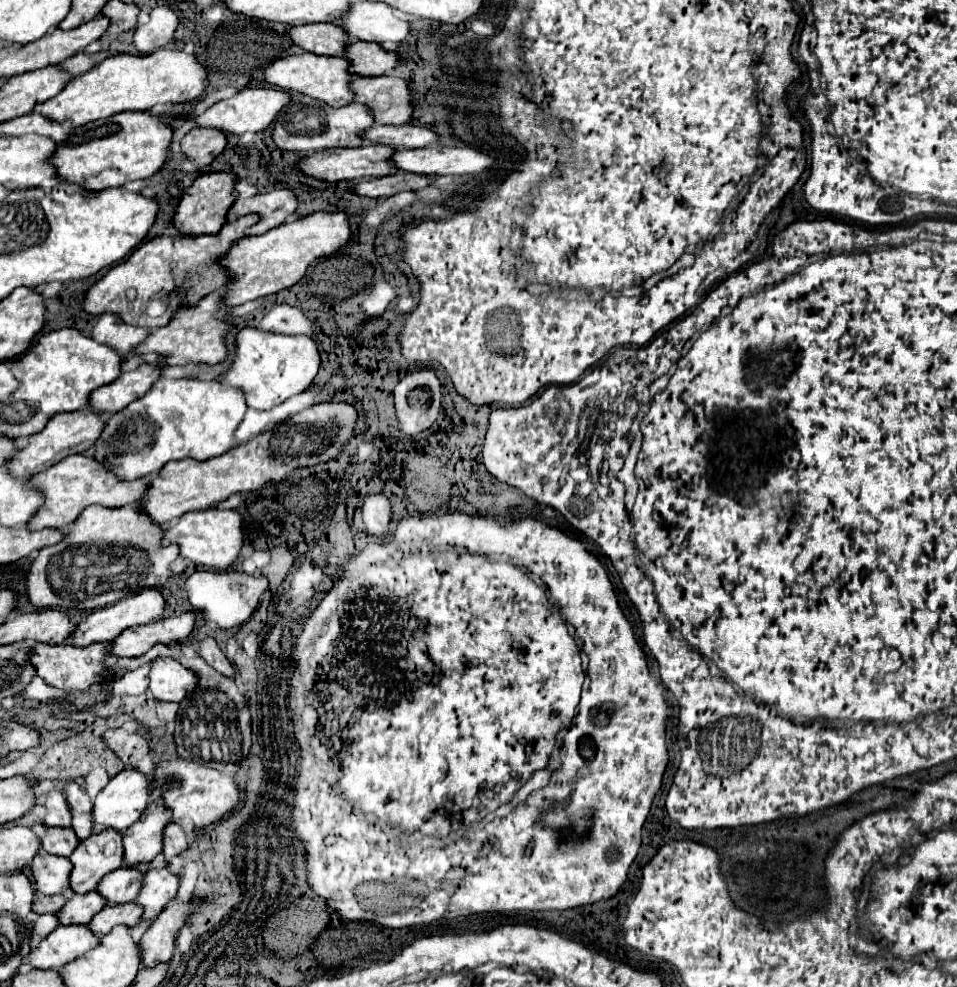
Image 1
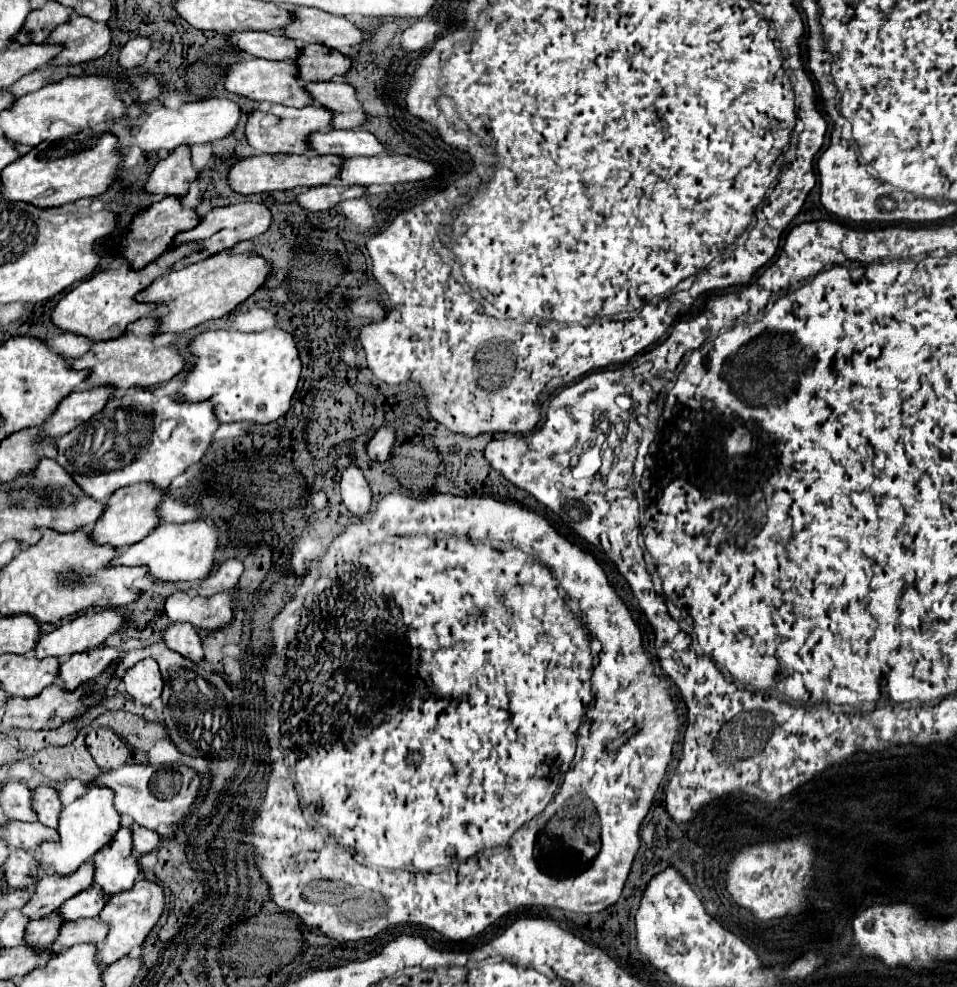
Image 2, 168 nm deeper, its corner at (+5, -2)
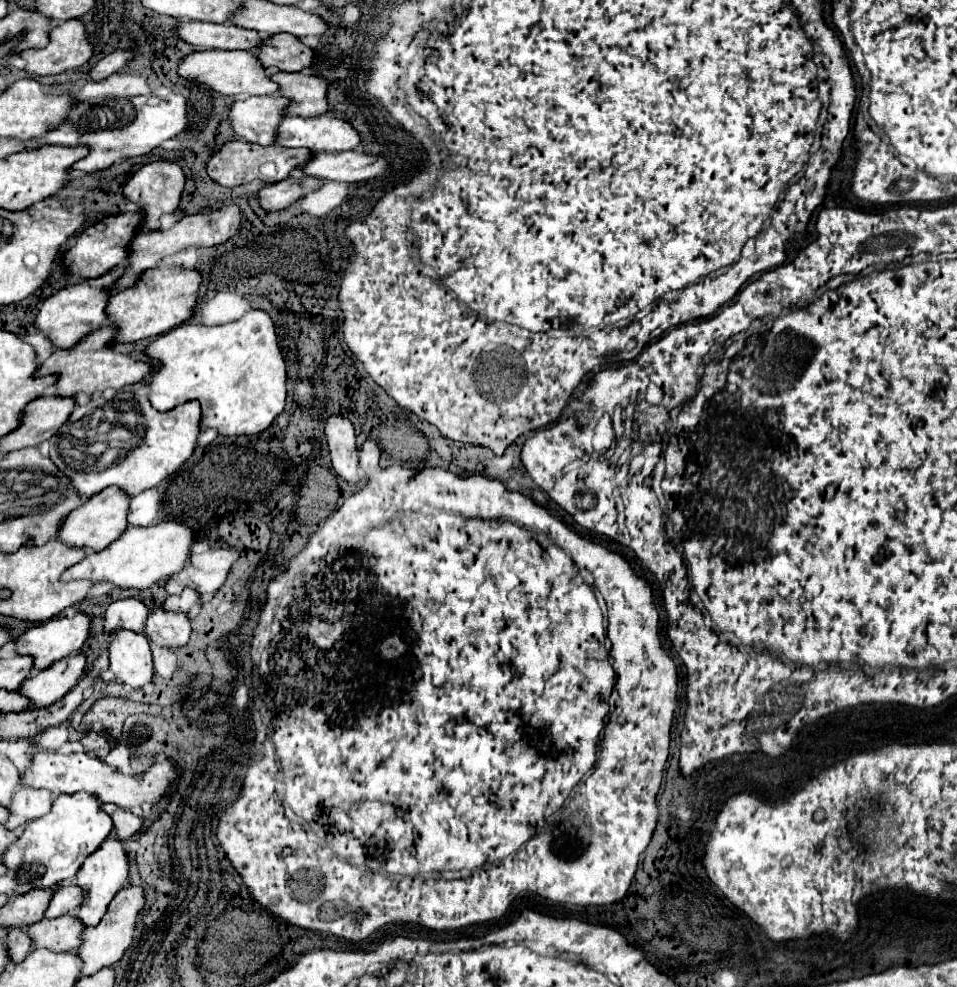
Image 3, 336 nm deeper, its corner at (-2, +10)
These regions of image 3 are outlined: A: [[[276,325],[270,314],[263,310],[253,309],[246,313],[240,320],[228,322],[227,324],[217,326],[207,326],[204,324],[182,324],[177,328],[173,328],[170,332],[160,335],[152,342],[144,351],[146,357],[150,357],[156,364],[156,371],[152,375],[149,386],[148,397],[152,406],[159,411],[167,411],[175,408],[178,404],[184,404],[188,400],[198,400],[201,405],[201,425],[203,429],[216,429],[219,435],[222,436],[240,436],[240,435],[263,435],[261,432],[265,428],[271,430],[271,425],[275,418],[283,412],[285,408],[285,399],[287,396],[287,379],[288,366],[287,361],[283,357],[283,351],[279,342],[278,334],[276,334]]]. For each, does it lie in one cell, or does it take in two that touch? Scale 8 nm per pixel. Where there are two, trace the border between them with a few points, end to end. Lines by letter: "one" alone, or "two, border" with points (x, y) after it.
A: one

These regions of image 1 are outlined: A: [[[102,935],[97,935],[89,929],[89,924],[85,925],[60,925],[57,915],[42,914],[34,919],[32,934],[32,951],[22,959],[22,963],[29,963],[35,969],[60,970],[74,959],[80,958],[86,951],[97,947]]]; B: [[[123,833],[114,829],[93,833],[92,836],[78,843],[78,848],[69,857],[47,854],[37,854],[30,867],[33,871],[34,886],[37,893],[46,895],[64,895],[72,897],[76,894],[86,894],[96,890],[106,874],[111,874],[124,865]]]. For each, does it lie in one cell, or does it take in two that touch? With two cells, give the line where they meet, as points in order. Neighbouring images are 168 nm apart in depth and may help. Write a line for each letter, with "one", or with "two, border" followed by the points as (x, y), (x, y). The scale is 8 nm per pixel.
A: two, border (60, 925), (46, 936), (33, 948)
B: two, border (68, 857), (72, 864), (69, 870), (69, 888), (73, 893)

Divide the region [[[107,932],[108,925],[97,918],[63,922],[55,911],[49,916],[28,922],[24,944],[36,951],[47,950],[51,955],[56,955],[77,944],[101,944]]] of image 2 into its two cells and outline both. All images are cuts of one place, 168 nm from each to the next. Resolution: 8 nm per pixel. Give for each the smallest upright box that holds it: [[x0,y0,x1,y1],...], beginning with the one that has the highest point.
[[24,911,62,951],[46,918,108,955]]

